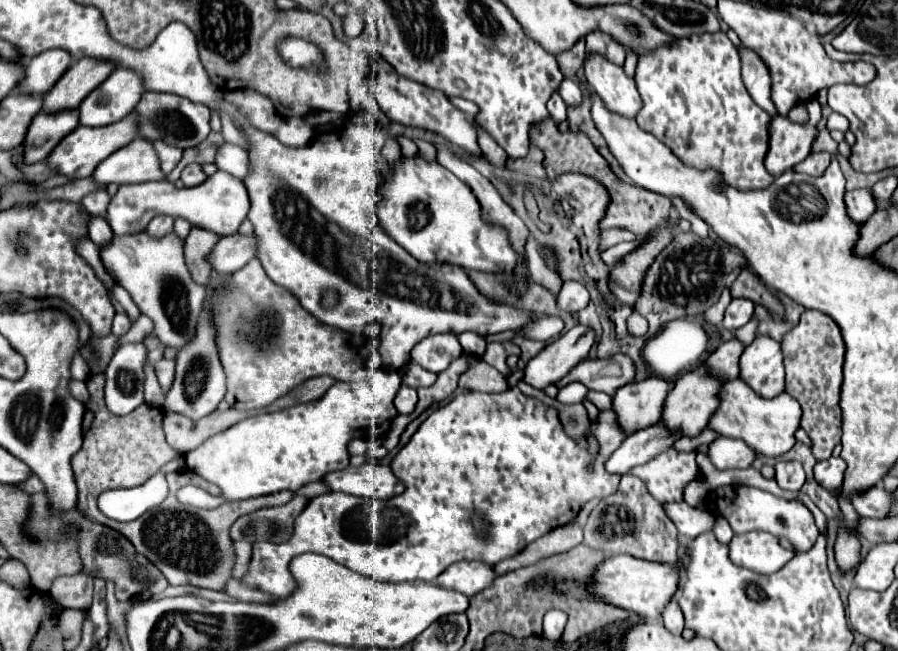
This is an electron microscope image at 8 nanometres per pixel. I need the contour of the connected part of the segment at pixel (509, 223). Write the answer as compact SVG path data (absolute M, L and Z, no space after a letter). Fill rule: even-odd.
M435 145L437 149L437 161L453 171L459 179L463 179L479 199L485 219L491 219L493 223L503 223L507 231L511 231L511 239L515 239L515 247L525 247L529 229L525 223L515 215L515 211L501 199L499 191L491 185L487 177L483 177L473 165L469 165L465 159L457 157L447 145Z

